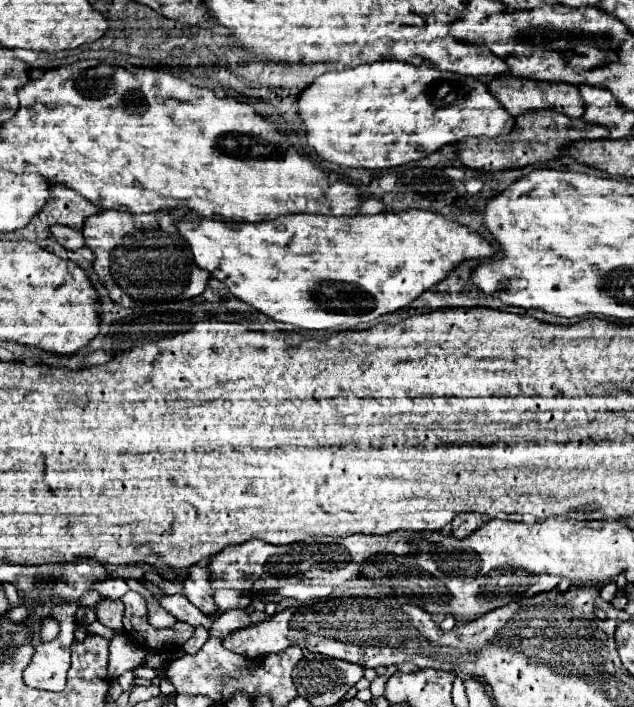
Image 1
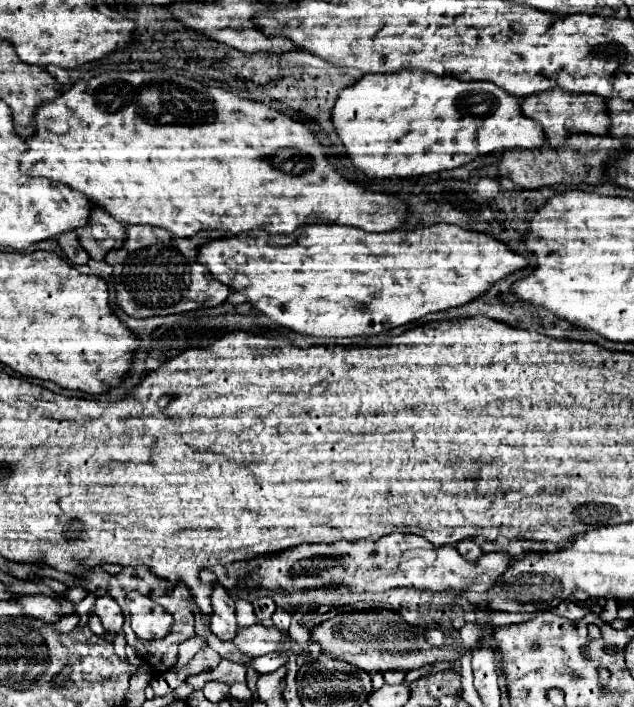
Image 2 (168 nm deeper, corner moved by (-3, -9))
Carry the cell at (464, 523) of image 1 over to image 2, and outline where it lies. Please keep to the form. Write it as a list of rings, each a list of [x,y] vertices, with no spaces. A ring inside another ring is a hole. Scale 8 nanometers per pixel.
[[[463,539],[463,541],[459,541],[457,543],[457,549],[459,549],[459,553],[465,557],[465,559],[469,559],[469,561],[475,561],[483,551],[481,551],[481,547],[475,543],[475,539]]]

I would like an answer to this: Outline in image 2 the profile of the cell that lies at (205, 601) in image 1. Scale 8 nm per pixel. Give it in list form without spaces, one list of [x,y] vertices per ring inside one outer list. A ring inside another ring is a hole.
[[[219,583],[213,585],[211,605],[213,605],[213,613],[211,613],[211,619],[209,619],[211,631],[223,641],[231,641],[237,633],[235,601],[233,601],[231,593],[225,587],[221,587]]]

